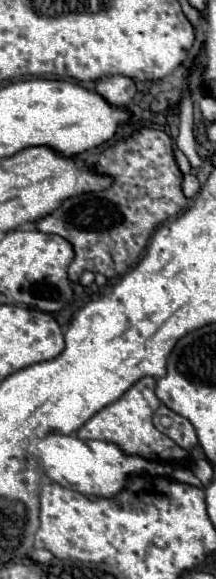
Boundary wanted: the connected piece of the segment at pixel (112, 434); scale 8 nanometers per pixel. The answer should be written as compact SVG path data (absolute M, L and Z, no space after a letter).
M142 377L118 401L110 403L108 407L98 411L92 419L88 419L86 425L78 429L76 437L80 437L80 439L106 439L106 441L120 445L122 451L128 455L138 453L140 457L150 459L150 461L160 461L160 463L168 463L174 467L184 467L190 459L190 453L184 451L182 447L178 447L164 433L160 433L152 423L152 415L160 407L160 401L158 401L154 389L156 389L156 379Z

